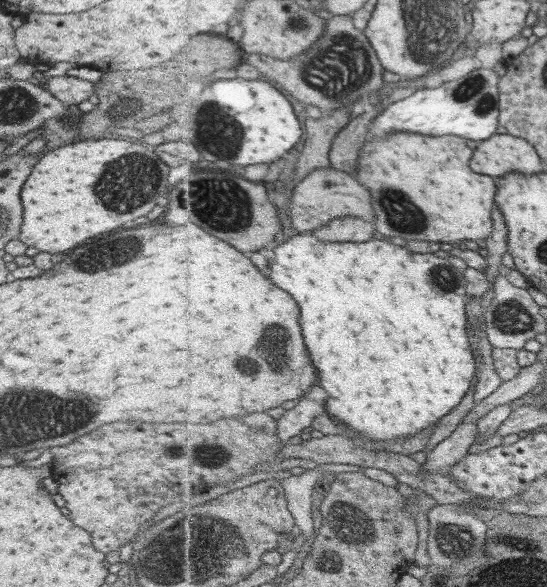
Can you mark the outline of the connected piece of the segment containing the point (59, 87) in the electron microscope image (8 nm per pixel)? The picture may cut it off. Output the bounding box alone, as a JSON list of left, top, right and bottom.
[44,76,96,106]

